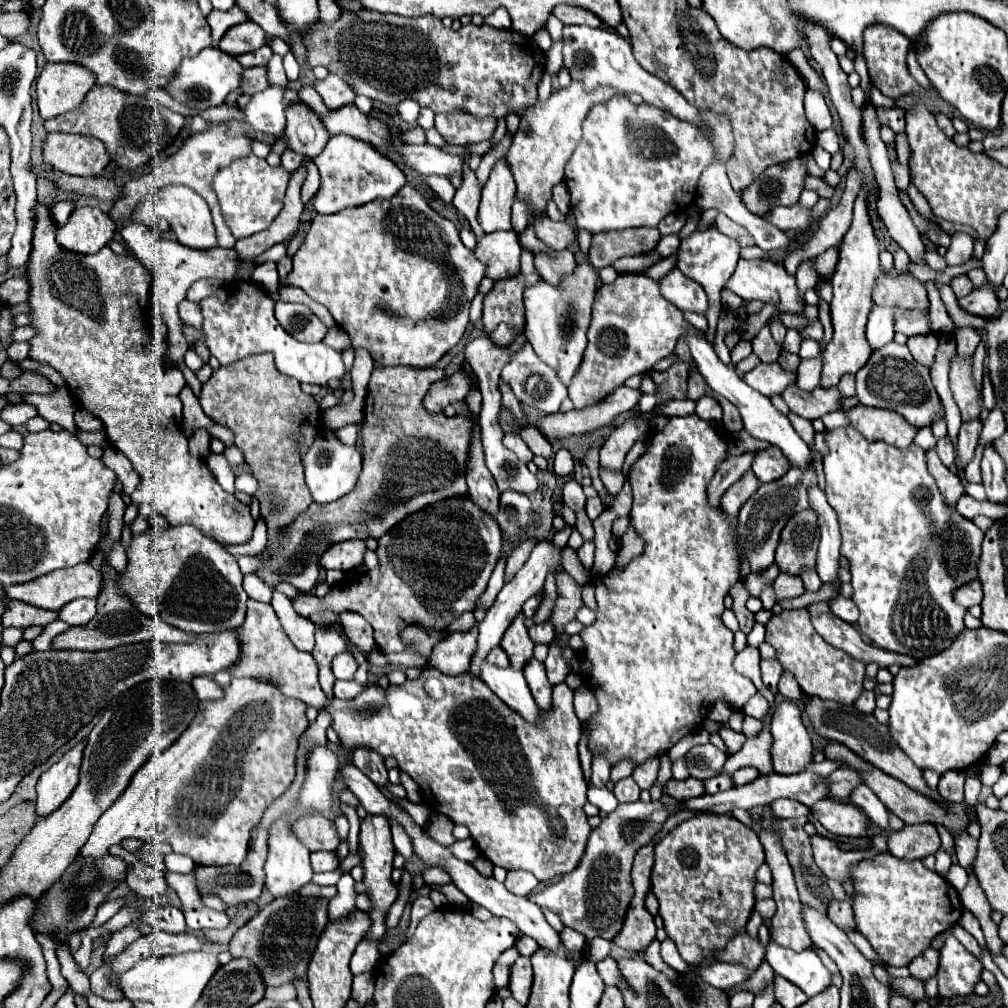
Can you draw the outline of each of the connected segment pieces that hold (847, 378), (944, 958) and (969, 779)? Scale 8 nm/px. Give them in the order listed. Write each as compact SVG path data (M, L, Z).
M843 375L837 389L841 391L843 397L853 397L855 395L855 377L853 375Z
M951 929L945 931L945 945L939 951L937 971L939 995L949 999L971 995L975 983L981 981L981 971L981 961L951 935Z
M966 770L965 775L964 800L970 805L976 805L982 784L972 770Z

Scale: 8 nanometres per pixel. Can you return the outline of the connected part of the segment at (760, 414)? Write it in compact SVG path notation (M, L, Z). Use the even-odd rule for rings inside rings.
M685 329L683 337L687 339L689 349L691 349L691 355L693 355L695 363L697 363L697 369L699 369L699 373L705 377L707 385L709 385L715 393L727 397L727 399L739 409L739 413L741 413L741 417L743 417L745 429L747 429L753 437L757 437L757 439L761 439L761 441L769 441L771 445L781 447L781 451L787 455L787 459L789 459L791 465L805 469L805 467L809 465L809 449L807 449L807 443L797 435L797 431L793 429L791 421L773 407L773 403L769 401L769 397L765 397L765 395L757 393L755 389L751 389L751 387L735 373L735 367L733 367L733 365L721 363L719 357L715 355L715 351L713 351L713 345L709 345L703 335L695 335L695 331Z

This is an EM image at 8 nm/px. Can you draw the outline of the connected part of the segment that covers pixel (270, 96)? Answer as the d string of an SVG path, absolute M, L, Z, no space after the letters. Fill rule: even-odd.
M271 85L269 89L255 93L243 109L245 117L241 121L227 123L231 135L247 135L249 129L255 129L279 137L285 129L285 107L281 105L283 91L285 87Z

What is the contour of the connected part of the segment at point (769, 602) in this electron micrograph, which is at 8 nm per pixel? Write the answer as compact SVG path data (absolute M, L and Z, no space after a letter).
M767 583L763 589L761 589L761 603L763 603L763 607L767 610L771 610L771 607L777 603L777 597L775 597L775 593L773 593L773 587L771 587L773 583Z

